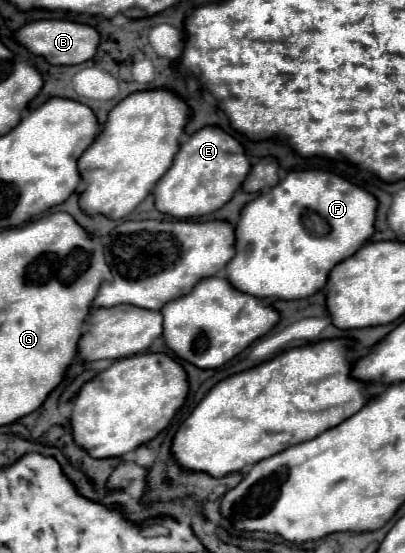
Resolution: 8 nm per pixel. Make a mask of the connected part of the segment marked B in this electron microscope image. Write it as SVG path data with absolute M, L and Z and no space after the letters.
M46 19L46 21L32 21L26 27L22 27L16 35L16 39L28 47L30 53L46 57L52 65L78 65L84 61L90 61L100 45L100 33L82 23L74 21L62 21L62 19Z

